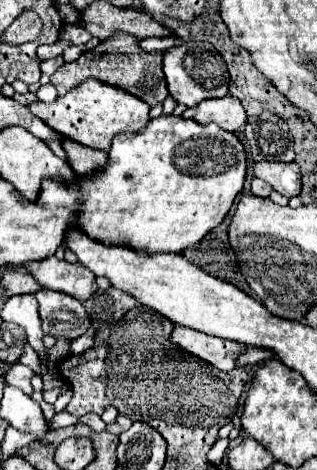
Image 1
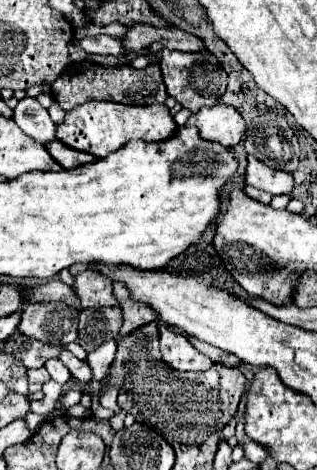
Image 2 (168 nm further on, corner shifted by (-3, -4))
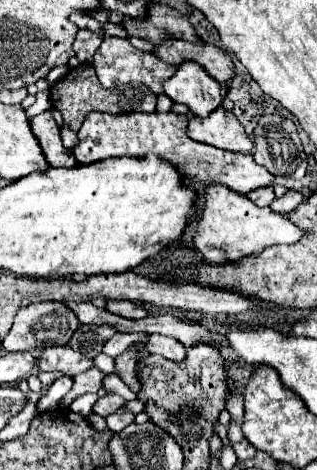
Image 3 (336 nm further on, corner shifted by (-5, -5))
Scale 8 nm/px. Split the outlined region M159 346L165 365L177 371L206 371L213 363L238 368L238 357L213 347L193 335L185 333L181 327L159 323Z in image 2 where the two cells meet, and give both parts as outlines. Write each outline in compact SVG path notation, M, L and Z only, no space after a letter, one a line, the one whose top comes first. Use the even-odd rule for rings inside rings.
M159 323L159 346L165 365L177 371L206 371L213 362L199 353L186 337L173 333L168 324Z
M172 325L170 328L173 333L178 333L179 335L183 335L183 337L186 337L189 343L192 344L199 353L209 357L213 363L221 363L222 365L231 368L238 368L241 365L241 361L238 360L238 357L232 355L232 353L222 351L222 349L215 348L213 345L197 339L197 337L185 333L184 329L181 329L181 327Z

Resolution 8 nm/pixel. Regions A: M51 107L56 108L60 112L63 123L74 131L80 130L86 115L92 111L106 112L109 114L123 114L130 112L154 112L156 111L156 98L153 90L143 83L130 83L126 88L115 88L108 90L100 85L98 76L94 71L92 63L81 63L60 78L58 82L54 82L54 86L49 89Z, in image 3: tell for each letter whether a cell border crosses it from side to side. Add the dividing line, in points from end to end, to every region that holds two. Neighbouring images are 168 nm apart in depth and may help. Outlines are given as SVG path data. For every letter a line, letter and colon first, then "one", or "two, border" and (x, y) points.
A: one

